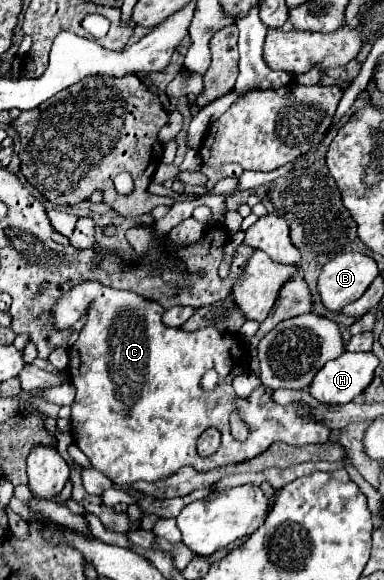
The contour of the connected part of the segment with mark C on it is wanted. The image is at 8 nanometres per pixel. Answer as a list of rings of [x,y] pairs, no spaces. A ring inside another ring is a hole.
[[[105,292],[105,296],[97,296],[91,302],[87,324],[83,326],[79,340],[69,348],[69,374],[71,382],[77,388],[75,402],[71,406],[71,434],[79,450],[89,458],[91,466],[101,470],[115,484],[133,484],[139,480],[157,482],[171,474],[175,474],[181,466],[193,466],[197,472],[207,472],[219,466],[227,466],[233,462],[249,460],[261,452],[265,452],[273,442],[285,442],[291,446],[305,444],[323,444],[329,440],[331,430],[323,428],[323,424],[315,424],[313,420],[303,420],[295,412],[297,404],[279,406],[271,400],[271,390],[261,386],[249,398],[241,400],[235,396],[231,380],[237,374],[249,370],[247,352],[243,344],[233,334],[217,332],[215,328],[203,328],[195,332],[183,332],[181,328],[167,328],[161,322],[163,308],[159,304],[151,304],[133,292]],[[215,368],[219,374],[217,386],[211,392],[201,388],[203,374]],[[231,410],[239,410],[243,420],[249,426],[249,438],[245,442],[237,442],[229,430],[229,414]],[[207,428],[217,428],[221,432],[221,448],[211,458],[199,458],[197,454],[197,438]]]

